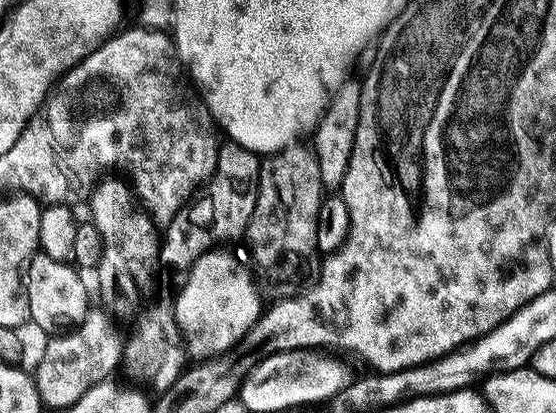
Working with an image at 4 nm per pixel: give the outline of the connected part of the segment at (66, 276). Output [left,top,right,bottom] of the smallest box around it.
[24,251,91,335]

